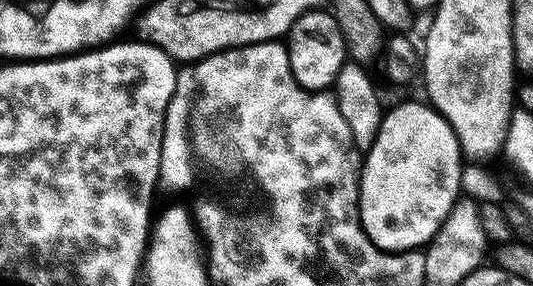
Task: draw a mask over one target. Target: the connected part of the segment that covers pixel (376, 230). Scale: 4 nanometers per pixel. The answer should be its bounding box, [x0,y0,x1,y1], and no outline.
[360,100,462,253]

